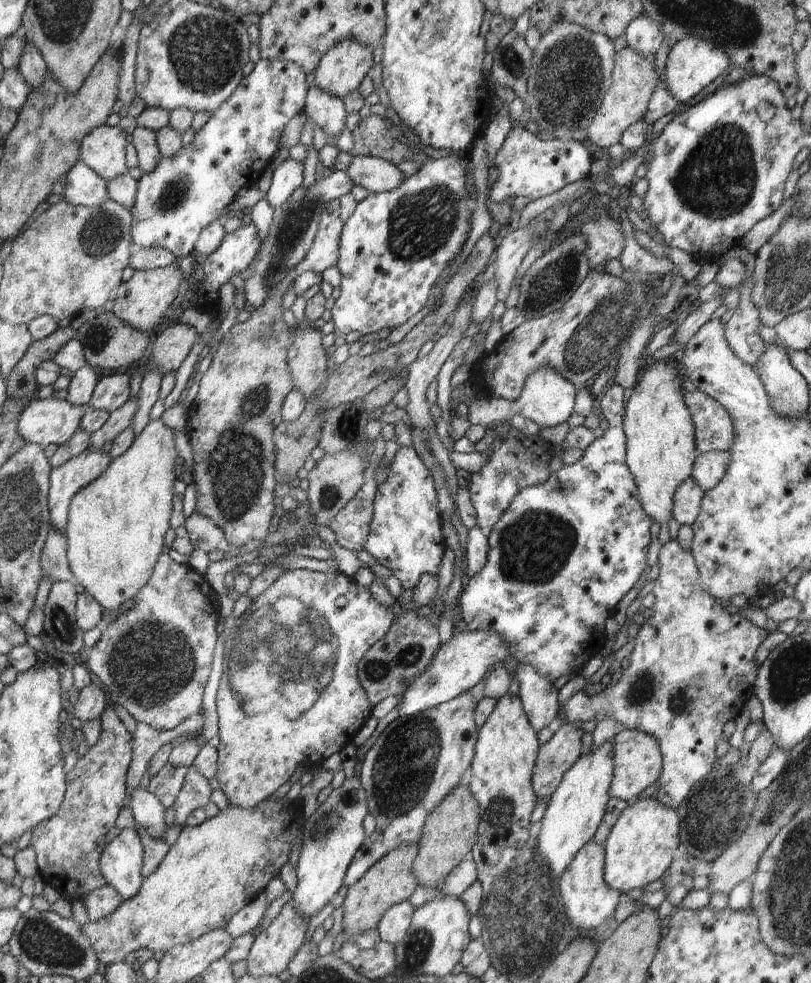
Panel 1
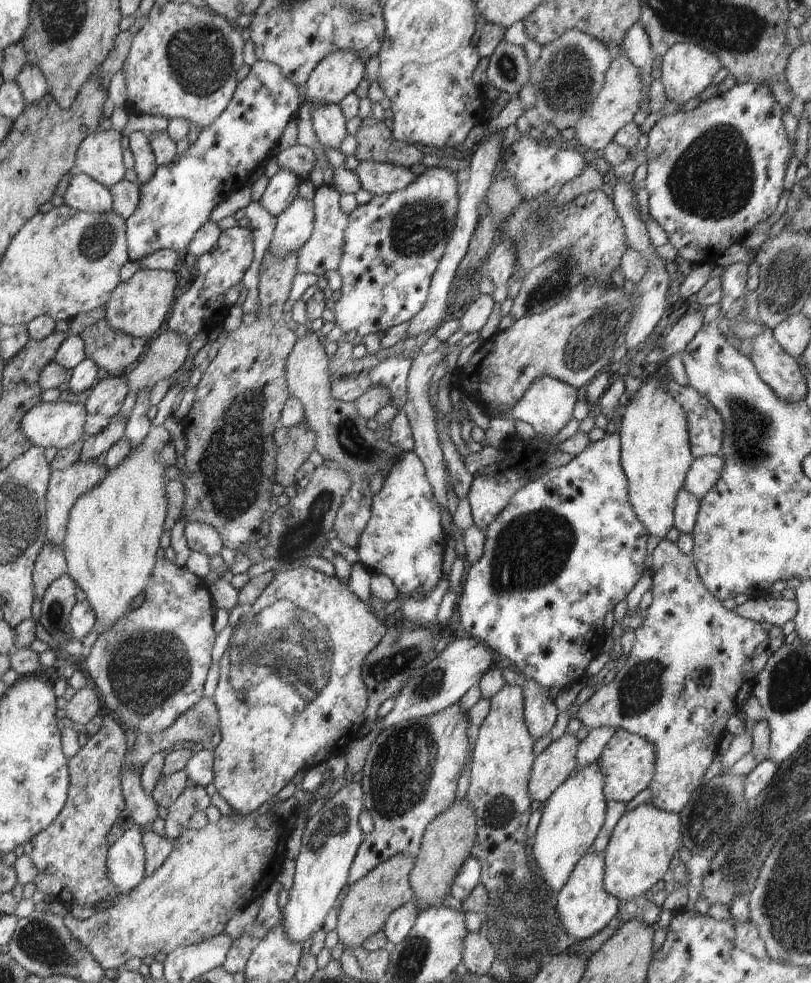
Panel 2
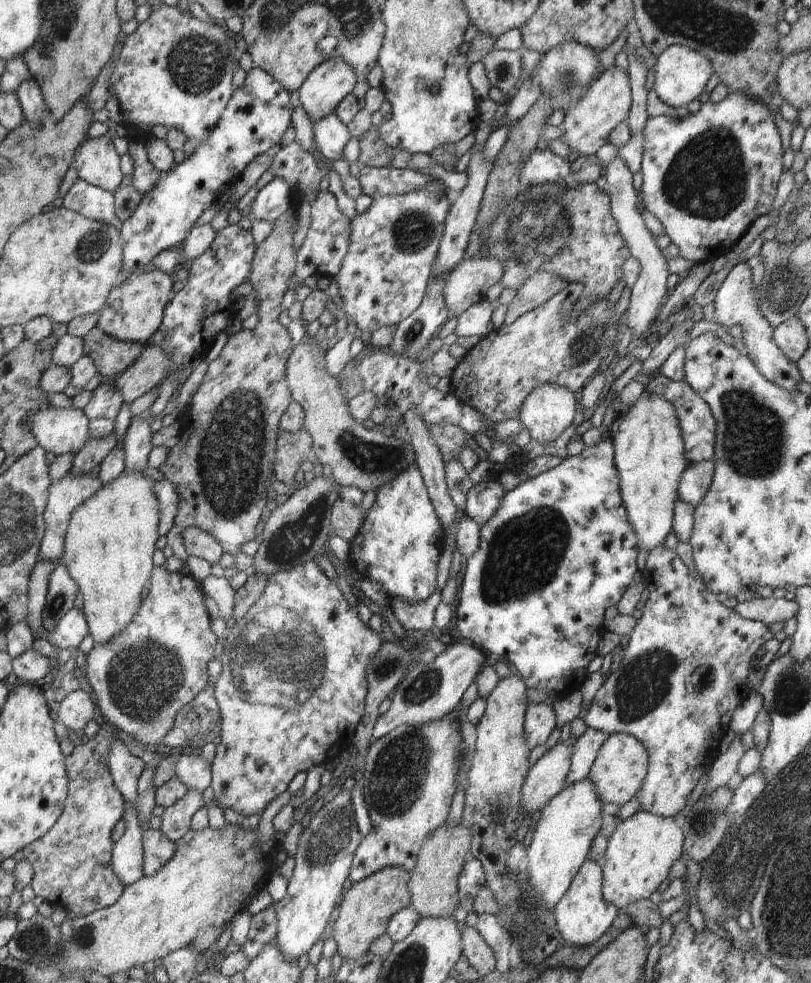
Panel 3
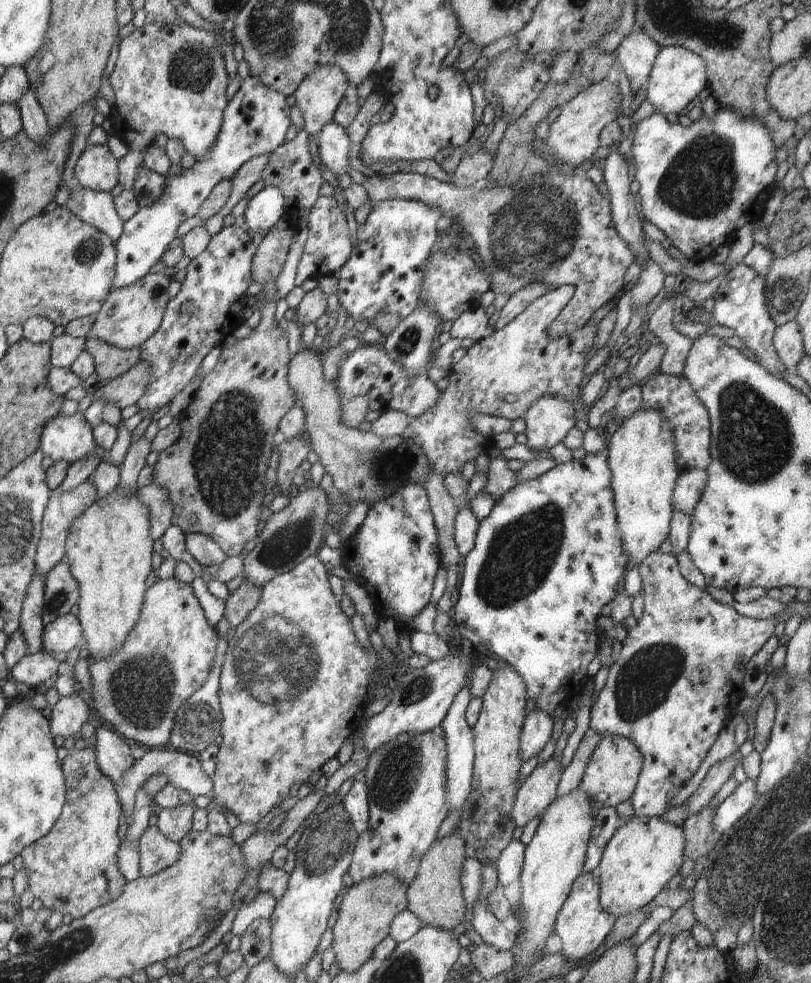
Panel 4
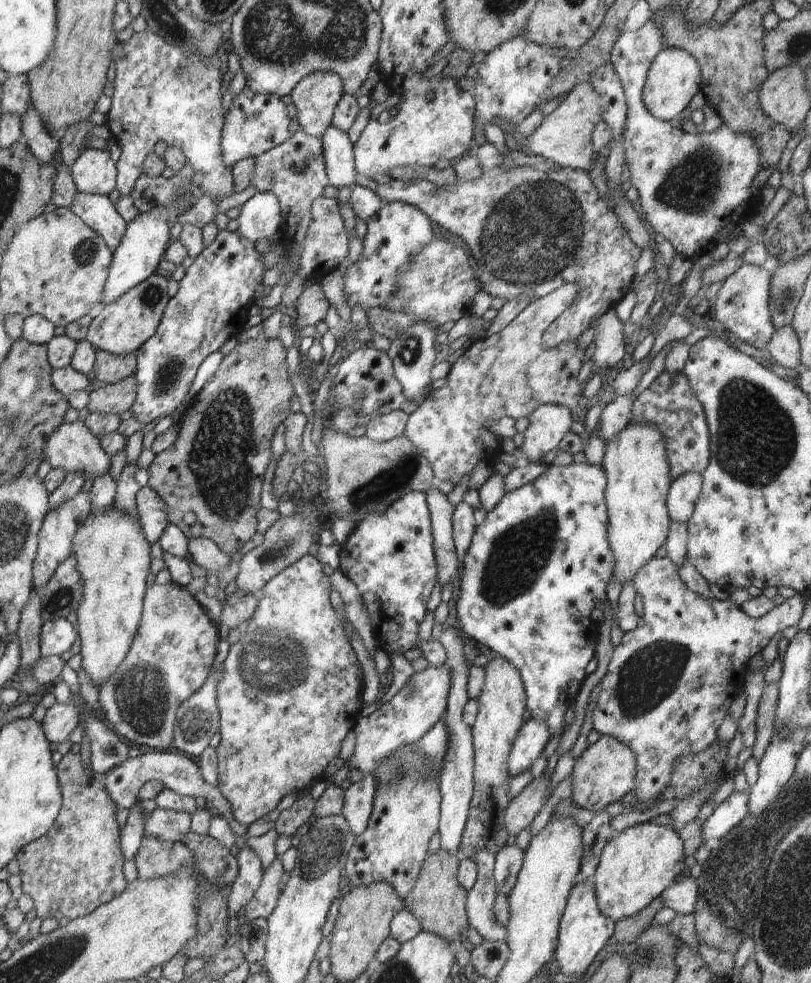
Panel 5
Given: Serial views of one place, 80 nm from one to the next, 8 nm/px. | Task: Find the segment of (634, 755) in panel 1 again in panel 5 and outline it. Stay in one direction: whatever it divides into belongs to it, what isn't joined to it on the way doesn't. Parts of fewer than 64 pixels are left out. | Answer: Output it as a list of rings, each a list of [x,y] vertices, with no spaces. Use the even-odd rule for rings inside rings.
[[[609,735],[600,738],[588,746],[580,757],[575,760],[572,776],[572,787],[566,794],[579,808],[600,813],[609,804],[620,801],[620,798],[635,790],[636,758],[622,742]]]

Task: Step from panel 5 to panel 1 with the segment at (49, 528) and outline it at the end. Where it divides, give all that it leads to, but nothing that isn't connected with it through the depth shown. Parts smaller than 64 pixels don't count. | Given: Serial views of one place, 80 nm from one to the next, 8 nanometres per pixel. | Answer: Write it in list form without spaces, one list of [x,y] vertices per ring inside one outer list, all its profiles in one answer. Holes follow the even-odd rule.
[[[86,450],[51,470],[49,479],[48,508],[50,526],[65,534],[70,504],[82,488],[98,480],[111,464],[109,454],[102,450]]]

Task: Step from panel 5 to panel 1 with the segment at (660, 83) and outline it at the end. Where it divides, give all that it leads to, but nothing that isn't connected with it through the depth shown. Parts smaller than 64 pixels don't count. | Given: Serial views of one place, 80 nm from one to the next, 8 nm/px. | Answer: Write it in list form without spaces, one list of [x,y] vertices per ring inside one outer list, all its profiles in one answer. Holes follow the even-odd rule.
[[[688,36],[672,45],[666,62],[665,84],[669,94],[680,103],[688,103],[709,84],[718,79],[730,66],[728,56],[712,42],[698,36]]]

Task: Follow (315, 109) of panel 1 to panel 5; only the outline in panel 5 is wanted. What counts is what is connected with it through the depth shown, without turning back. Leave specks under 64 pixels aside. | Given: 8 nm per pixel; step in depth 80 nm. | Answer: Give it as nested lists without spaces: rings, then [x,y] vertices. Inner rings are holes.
[[[331,125],[322,134],[324,142],[324,161],[329,185],[336,189],[356,185],[354,178],[357,174],[355,168],[353,149],[354,145],[346,133]]]

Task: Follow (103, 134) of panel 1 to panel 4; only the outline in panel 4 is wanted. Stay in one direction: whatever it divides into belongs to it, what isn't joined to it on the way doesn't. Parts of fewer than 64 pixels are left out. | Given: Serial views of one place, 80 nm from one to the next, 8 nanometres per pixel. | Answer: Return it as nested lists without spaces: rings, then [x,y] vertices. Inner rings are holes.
[[[106,143],[99,146],[87,145],[74,166],[74,176],[82,188],[111,193],[119,184],[118,160]]]

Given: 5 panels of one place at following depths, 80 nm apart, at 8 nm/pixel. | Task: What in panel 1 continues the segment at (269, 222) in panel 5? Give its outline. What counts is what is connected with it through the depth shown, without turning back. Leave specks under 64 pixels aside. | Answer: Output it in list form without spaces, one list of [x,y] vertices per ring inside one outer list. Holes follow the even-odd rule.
[[[287,159],[282,162],[272,176],[272,185],[264,198],[276,210],[280,208],[296,188],[300,188],[304,183],[304,166],[296,160]]]

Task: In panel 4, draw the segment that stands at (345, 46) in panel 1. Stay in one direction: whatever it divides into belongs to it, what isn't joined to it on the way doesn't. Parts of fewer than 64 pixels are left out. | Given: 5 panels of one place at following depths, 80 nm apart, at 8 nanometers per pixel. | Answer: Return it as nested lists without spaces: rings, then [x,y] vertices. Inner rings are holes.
[[[338,66],[316,68],[300,82],[294,97],[304,118],[304,131],[314,137],[333,121],[342,98],[351,91],[346,74]]]

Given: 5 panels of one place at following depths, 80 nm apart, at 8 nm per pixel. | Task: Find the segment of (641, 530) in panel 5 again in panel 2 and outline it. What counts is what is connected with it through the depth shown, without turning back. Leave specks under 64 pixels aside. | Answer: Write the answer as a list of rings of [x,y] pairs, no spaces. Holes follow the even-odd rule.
[[[642,378],[643,383],[624,408],[620,424],[620,466],[628,482],[628,500],[649,537],[666,539],[674,525],[676,496],[695,458],[690,452],[688,422],[682,406],[662,390],[660,378]]]

